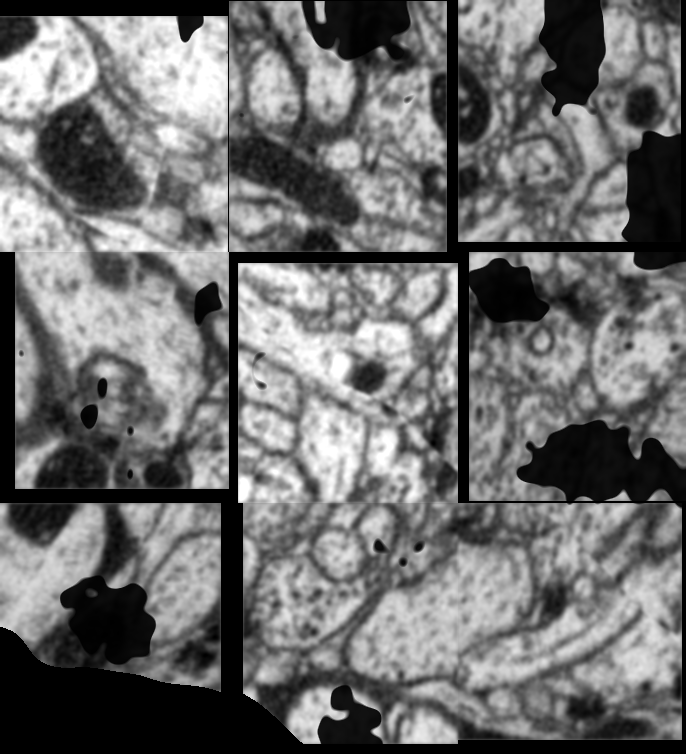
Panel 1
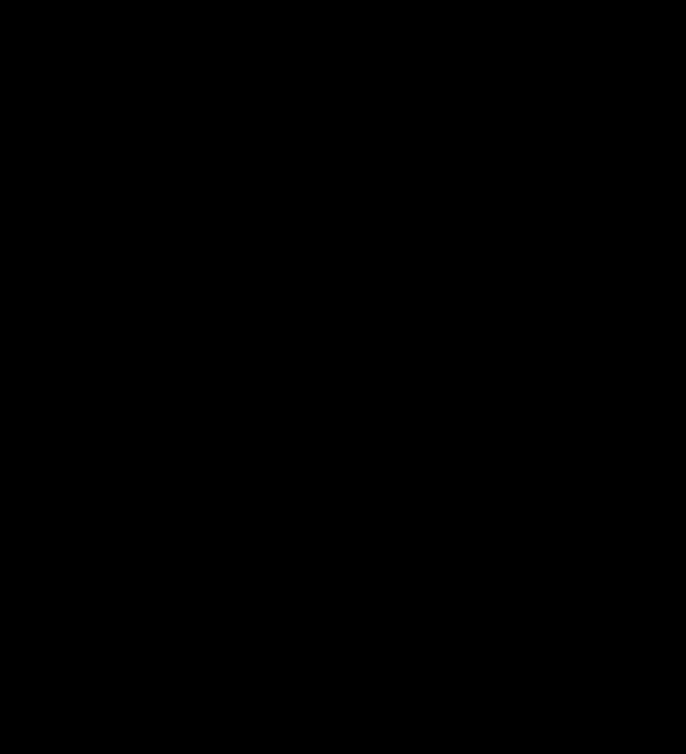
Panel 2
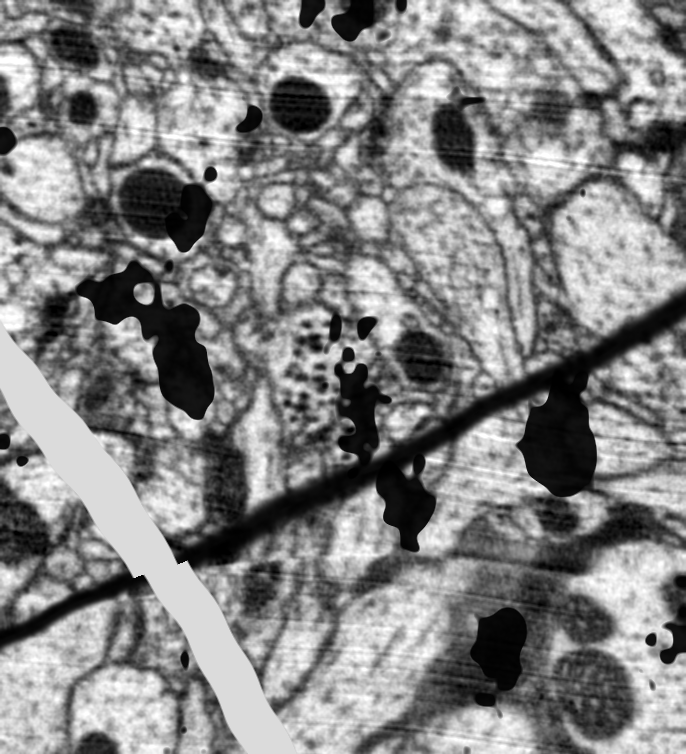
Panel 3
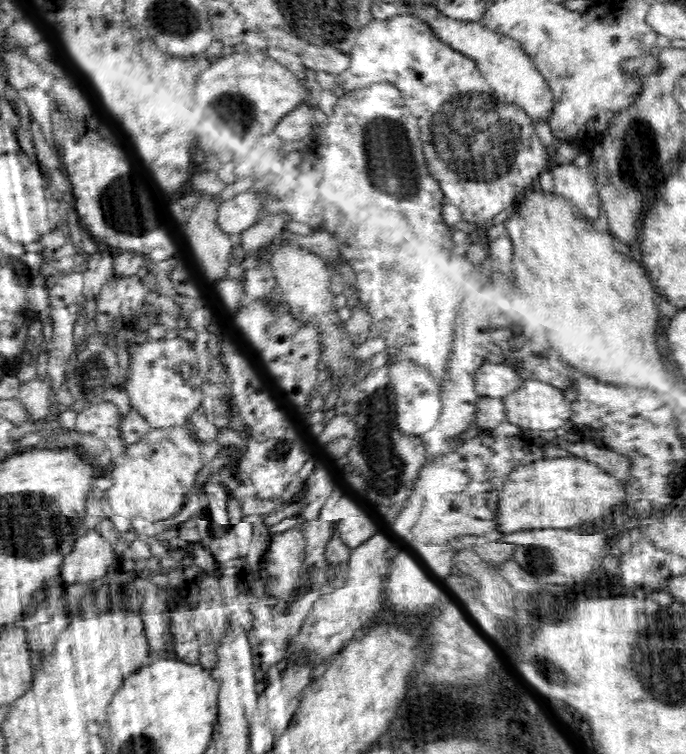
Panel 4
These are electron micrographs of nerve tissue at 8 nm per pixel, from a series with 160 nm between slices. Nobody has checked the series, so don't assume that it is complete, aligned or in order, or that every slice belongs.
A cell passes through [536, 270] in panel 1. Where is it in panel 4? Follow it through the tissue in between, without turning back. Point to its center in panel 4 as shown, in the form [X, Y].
[240, 213]

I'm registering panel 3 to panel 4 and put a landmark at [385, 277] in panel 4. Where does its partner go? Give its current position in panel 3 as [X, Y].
[444, 264]

